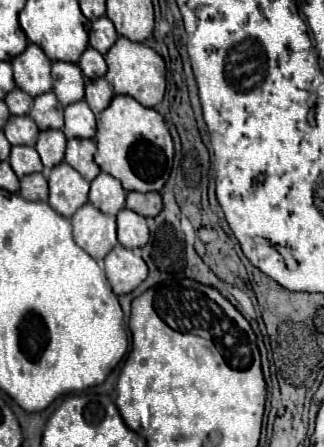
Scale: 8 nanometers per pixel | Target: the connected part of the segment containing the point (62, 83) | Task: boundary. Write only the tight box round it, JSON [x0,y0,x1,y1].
[51,62,83,106]

